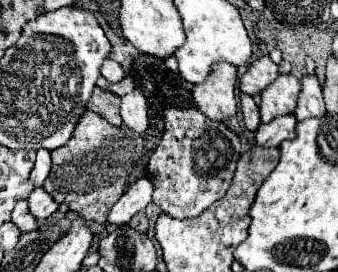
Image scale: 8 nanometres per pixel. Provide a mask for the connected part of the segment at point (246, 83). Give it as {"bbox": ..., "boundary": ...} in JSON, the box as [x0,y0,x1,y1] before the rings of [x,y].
{"bbox":[239,57,277,95],"boundary":[[[261,57],[251,63],[251,67],[245,71],[245,75],[239,79],[241,93],[247,95],[259,95],[265,87],[269,87],[277,79],[277,65],[269,57]]]}

